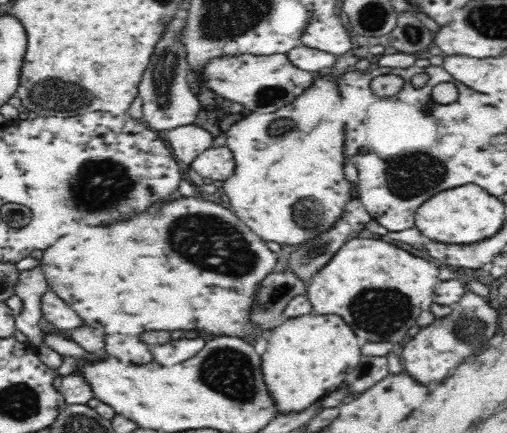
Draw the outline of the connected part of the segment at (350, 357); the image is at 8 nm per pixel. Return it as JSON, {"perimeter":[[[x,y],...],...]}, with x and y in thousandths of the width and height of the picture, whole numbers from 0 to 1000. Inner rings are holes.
{"perimeter":[[[613,723],[566,737],[535,762],[527,783],[515,857],[546,938],[562,954],[604,945],[665,905],[714,827],[702,769],[673,730],[657,723]]]}

